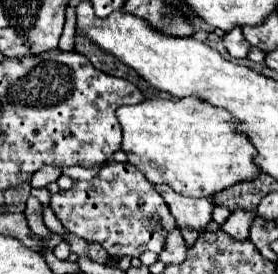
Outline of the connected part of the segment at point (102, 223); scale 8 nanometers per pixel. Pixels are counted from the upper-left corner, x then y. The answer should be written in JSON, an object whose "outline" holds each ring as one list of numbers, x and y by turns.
{"outline":[[107,161,91,181,75,181,69,191,51,197,51,209,65,229,89,243,99,243,111,257,137,257,143,251,159,253,167,235,177,229,167,203,155,191,155,185,143,177,131,163]]}

